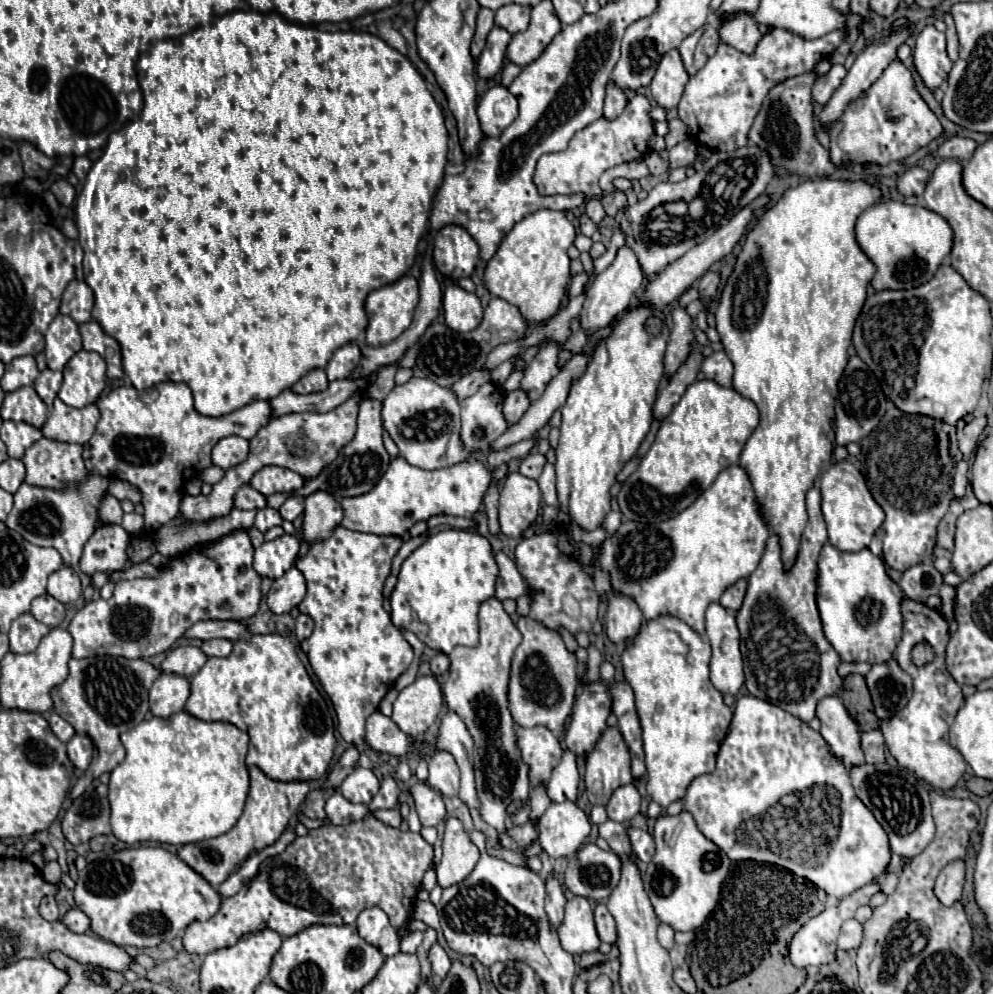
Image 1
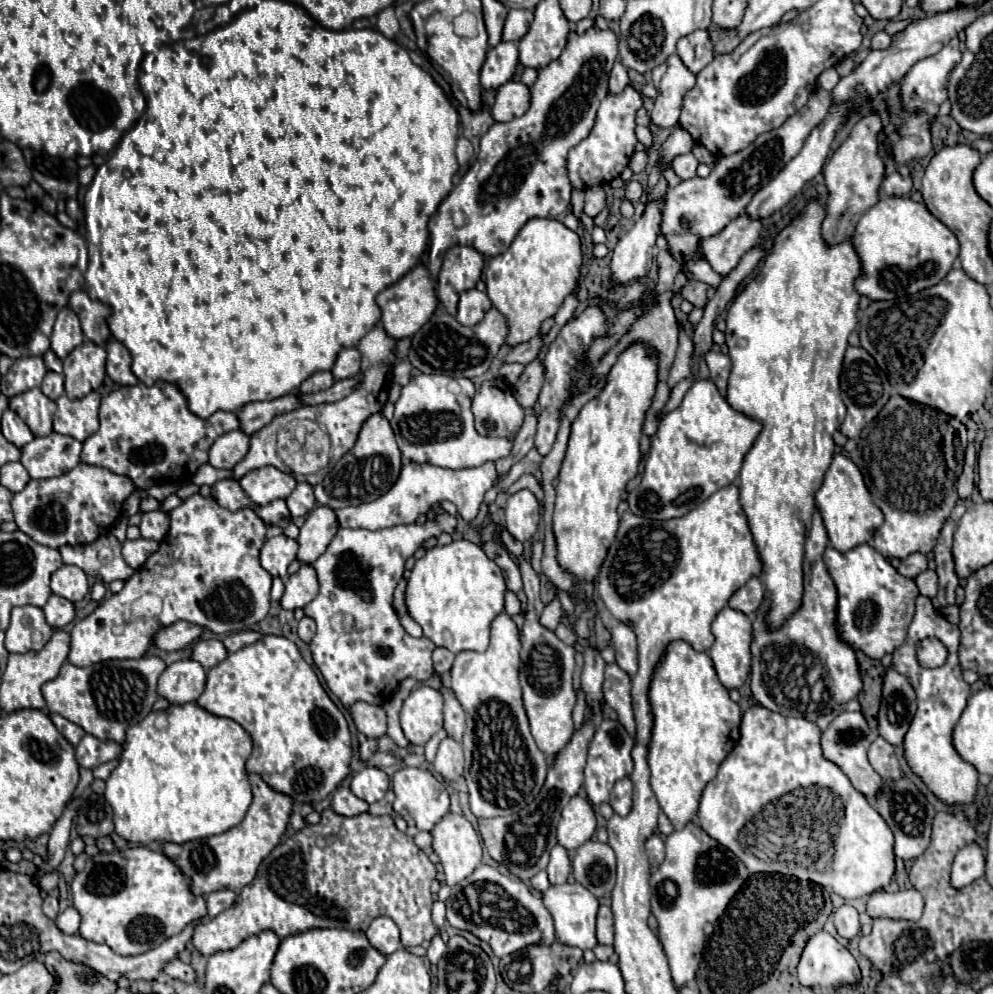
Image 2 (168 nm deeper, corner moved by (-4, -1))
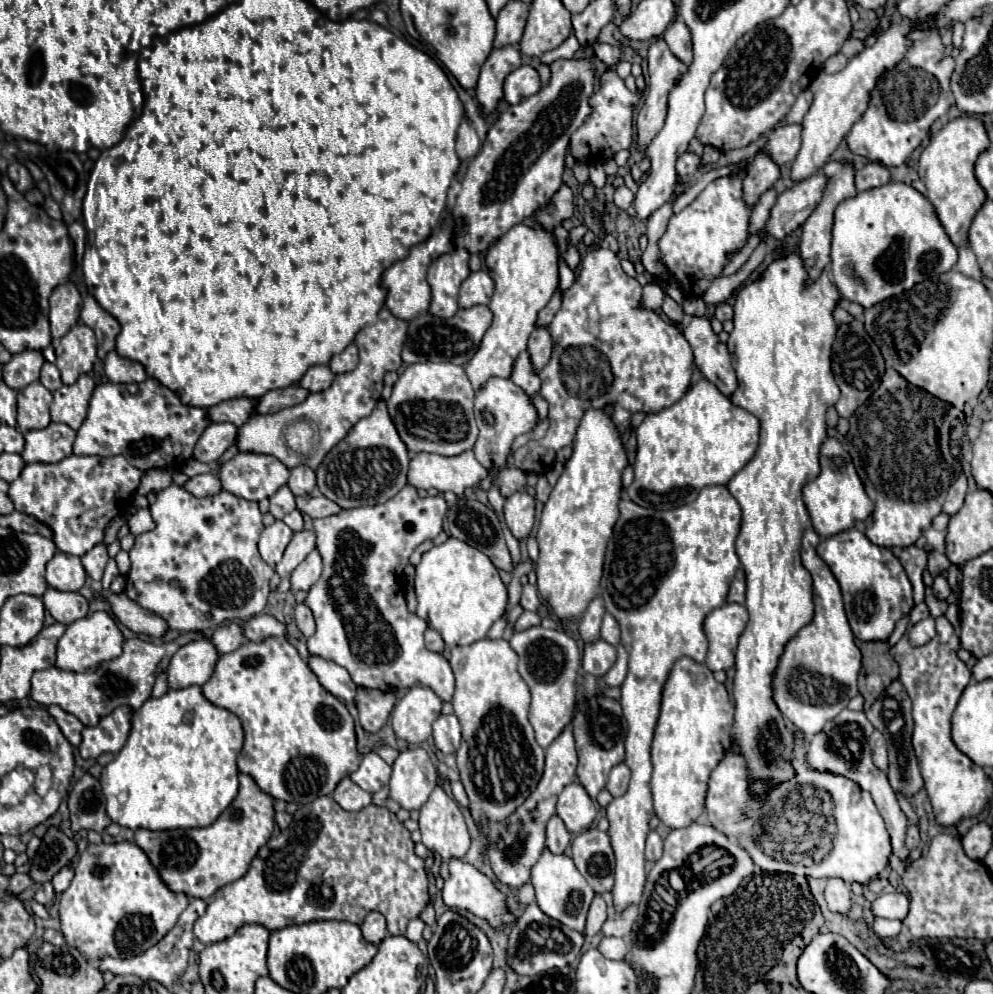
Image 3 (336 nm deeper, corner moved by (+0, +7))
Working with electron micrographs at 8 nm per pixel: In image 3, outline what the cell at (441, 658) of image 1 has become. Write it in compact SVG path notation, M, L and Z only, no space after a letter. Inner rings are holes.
M431 628L425 632L425 646L427 646L427 650L437 652L437 654L441 654L447 648L447 644L443 642L443 638L435 630L431 630Z

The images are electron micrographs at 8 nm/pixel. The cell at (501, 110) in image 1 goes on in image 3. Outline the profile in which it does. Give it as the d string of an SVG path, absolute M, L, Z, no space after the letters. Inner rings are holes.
M521 66L519 70L511 72L505 78L503 98L507 104L519 104L527 96L539 92L539 88L541 88L541 80L539 80L535 68L533 66Z

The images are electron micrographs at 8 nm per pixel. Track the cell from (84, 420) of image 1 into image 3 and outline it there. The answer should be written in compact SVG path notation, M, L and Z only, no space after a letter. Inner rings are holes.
M83 374L75 384L61 386L59 390L55 390L51 404L51 420L77 430L87 416L93 388L95 382L87 374Z

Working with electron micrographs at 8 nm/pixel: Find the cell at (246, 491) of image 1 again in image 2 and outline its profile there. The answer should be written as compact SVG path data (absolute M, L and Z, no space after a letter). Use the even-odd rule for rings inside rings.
M233 478L227 480L219 480L211 486L211 496L217 500L219 506L227 508L227 510L239 510L249 506L249 498L245 496L245 492L241 490L239 482Z

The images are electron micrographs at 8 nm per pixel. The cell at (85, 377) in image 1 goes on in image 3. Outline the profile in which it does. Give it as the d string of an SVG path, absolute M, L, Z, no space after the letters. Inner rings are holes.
M75 324L69 334L65 334L59 344L55 344L57 368L61 372L63 384L73 384L79 376L91 372L97 360L97 338L85 324Z

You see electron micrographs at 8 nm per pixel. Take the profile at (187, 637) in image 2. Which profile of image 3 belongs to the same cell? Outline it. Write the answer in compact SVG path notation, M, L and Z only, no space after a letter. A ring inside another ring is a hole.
M109 594L109 602L111 602L111 612L117 616L117 620L137 634L161 638L169 630L167 622L161 616L145 608L139 608L139 604L129 600L125 594Z

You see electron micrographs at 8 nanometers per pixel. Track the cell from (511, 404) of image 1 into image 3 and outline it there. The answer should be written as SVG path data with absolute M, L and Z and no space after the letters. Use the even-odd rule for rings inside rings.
M535 328L529 336L529 344L527 344L527 352L531 356L531 364L533 364L533 372L539 374L541 368L547 364L547 360L551 358L551 336L547 328Z

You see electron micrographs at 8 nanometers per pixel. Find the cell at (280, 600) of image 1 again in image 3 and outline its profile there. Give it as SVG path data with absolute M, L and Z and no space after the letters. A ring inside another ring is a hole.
M313 550L289 576L291 582L291 592L299 590L309 590L317 580L321 578L321 556L317 550Z

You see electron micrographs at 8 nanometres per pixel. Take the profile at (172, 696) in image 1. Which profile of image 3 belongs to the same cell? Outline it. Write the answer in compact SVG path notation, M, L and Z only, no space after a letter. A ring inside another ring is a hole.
M195 640L181 646L167 668L169 688L203 686L209 680L217 658L219 656L209 640Z

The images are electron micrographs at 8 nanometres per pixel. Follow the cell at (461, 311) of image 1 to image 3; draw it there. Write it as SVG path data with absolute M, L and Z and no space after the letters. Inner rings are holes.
M479 270L473 272L463 284L459 292L459 308L471 308L477 304L489 304L493 296L493 280L489 272Z

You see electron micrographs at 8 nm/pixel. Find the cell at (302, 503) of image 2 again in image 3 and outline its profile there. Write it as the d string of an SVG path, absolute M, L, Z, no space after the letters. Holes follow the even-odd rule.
M297 466L291 470L291 478L287 482L295 496L309 496L315 488L315 472L309 466Z

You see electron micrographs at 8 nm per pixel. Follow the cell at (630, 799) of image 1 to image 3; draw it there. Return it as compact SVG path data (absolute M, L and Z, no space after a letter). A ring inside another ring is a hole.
M617 764L609 772L607 790L611 792L611 796L623 796L627 792L627 784L629 784L629 768L625 764Z

